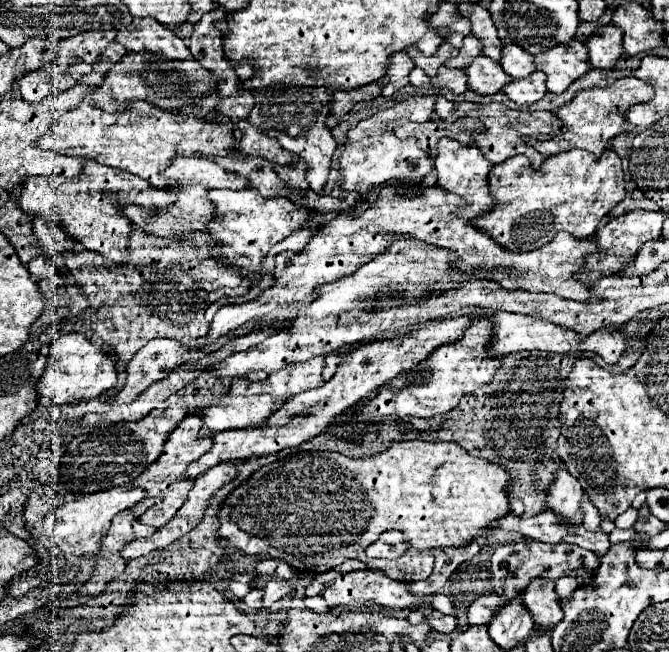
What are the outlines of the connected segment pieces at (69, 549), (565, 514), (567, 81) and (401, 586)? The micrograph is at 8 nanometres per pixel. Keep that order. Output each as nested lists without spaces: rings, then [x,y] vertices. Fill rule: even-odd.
[[[130,484],[116,486],[116,488],[110,488],[110,490],[102,490],[102,492],[78,498],[74,502],[68,502],[68,504],[54,508],[44,518],[44,532],[56,544],[56,548],[60,550],[64,560],[68,564],[72,564],[76,558],[82,558],[86,554],[94,554],[94,550],[98,550],[102,534],[110,528],[112,518],[116,514],[120,514],[122,510],[128,510],[130,506],[138,504],[142,498],[144,498],[144,490],[134,488]]]
[[[560,468],[556,470],[556,476],[548,488],[550,490],[548,490],[546,502],[550,510],[554,510],[568,524],[580,524],[582,522],[582,510],[580,510],[582,486],[578,478],[574,478],[566,468]]]
[[[554,46],[554,50],[534,56],[534,68],[546,74],[548,90],[560,94],[592,66],[586,62],[586,52],[576,52],[570,46]]]
[[[372,570],[338,574],[336,580],[326,586],[322,596],[330,606],[344,606],[366,600],[388,608],[414,608],[418,604],[418,598],[406,590],[404,582],[390,580],[382,572]]]

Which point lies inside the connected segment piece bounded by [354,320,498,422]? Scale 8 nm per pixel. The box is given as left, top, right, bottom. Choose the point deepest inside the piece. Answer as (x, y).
(436, 386)

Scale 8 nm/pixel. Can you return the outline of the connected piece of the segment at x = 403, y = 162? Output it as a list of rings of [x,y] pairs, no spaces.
[[[434,96],[418,98],[414,102],[398,102],[396,106],[376,112],[371,117],[362,120],[348,132],[345,152],[339,158],[342,175],[342,189],[347,192],[366,194],[378,185],[389,181],[401,180],[410,186],[420,184],[423,177],[434,169],[434,160],[419,148],[417,139],[412,137],[400,140],[394,134],[396,126],[406,122],[426,122],[434,116]]]

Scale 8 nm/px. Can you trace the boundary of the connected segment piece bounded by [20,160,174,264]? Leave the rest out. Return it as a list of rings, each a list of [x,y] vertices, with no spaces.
[[[94,160],[82,162],[82,178],[58,178],[38,176],[24,178],[20,194],[20,208],[32,216],[44,216],[58,222],[66,234],[78,240],[84,248],[100,252],[114,264],[126,264],[126,248],[130,234],[130,220],[118,212],[118,204],[140,204],[146,208],[166,208],[174,202],[164,190],[150,186],[146,180],[132,176],[126,170],[114,170]]]

